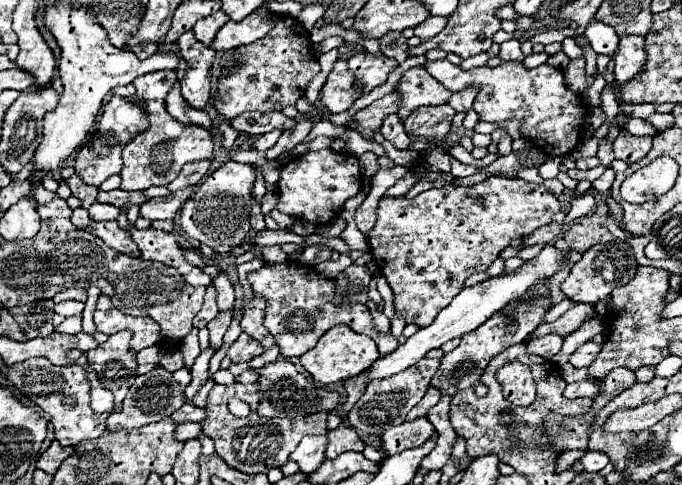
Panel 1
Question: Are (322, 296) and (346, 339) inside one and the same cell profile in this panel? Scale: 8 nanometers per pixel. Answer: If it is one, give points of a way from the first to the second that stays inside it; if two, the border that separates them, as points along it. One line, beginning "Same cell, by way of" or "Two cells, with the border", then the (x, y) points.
Two cells, with the border (299, 358), (308, 350), (314, 348), (318, 340), (330, 328), (340, 324), (347, 324), (353, 331), (371, 336), (376, 341), (381, 357)

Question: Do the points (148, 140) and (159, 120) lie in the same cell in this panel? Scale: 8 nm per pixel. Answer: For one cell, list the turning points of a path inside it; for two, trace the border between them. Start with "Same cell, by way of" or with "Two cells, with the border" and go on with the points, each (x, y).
Same cell, by way of (160, 133)

